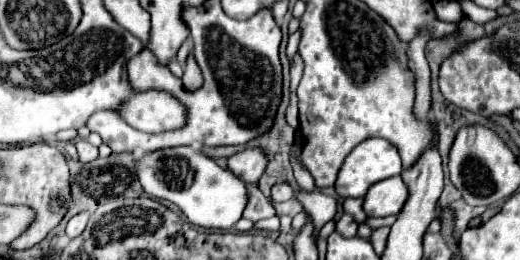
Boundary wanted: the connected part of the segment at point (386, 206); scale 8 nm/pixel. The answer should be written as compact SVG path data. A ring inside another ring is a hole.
M401 175L377 182L365 197L365 211L369 217L397 215L409 197L409 189Z

